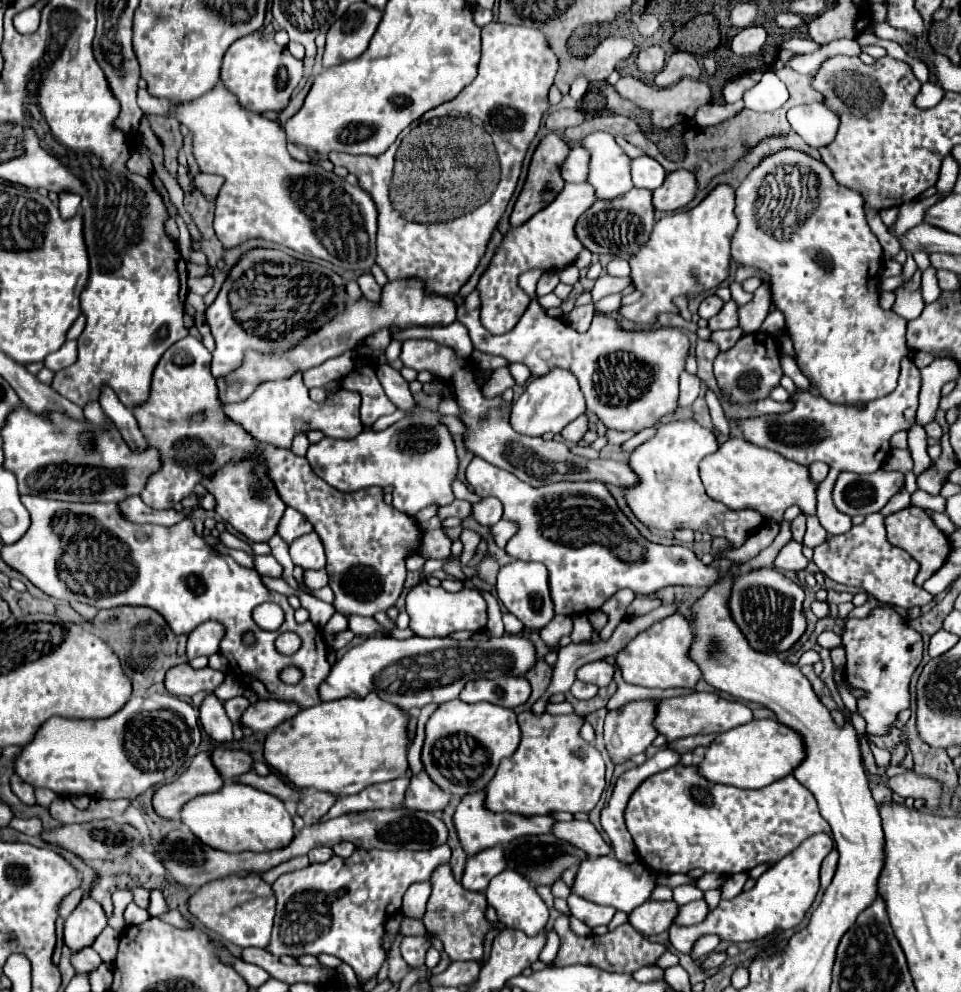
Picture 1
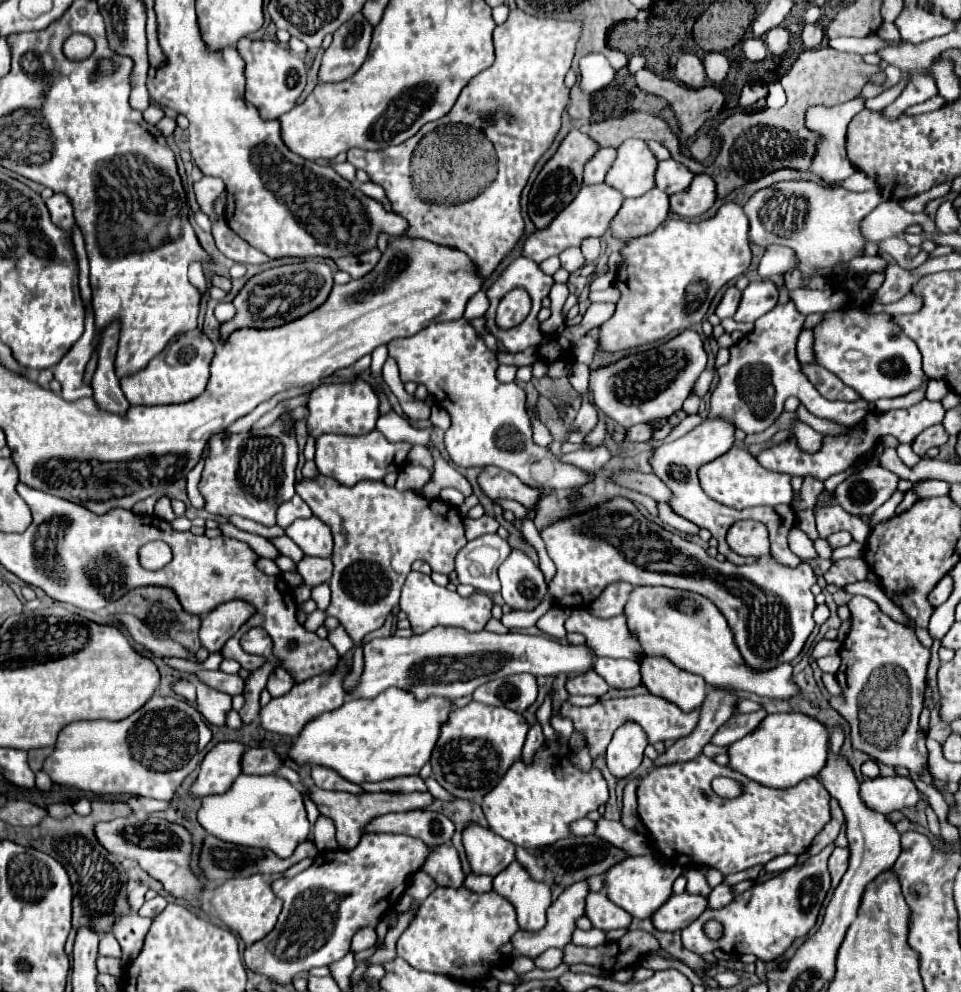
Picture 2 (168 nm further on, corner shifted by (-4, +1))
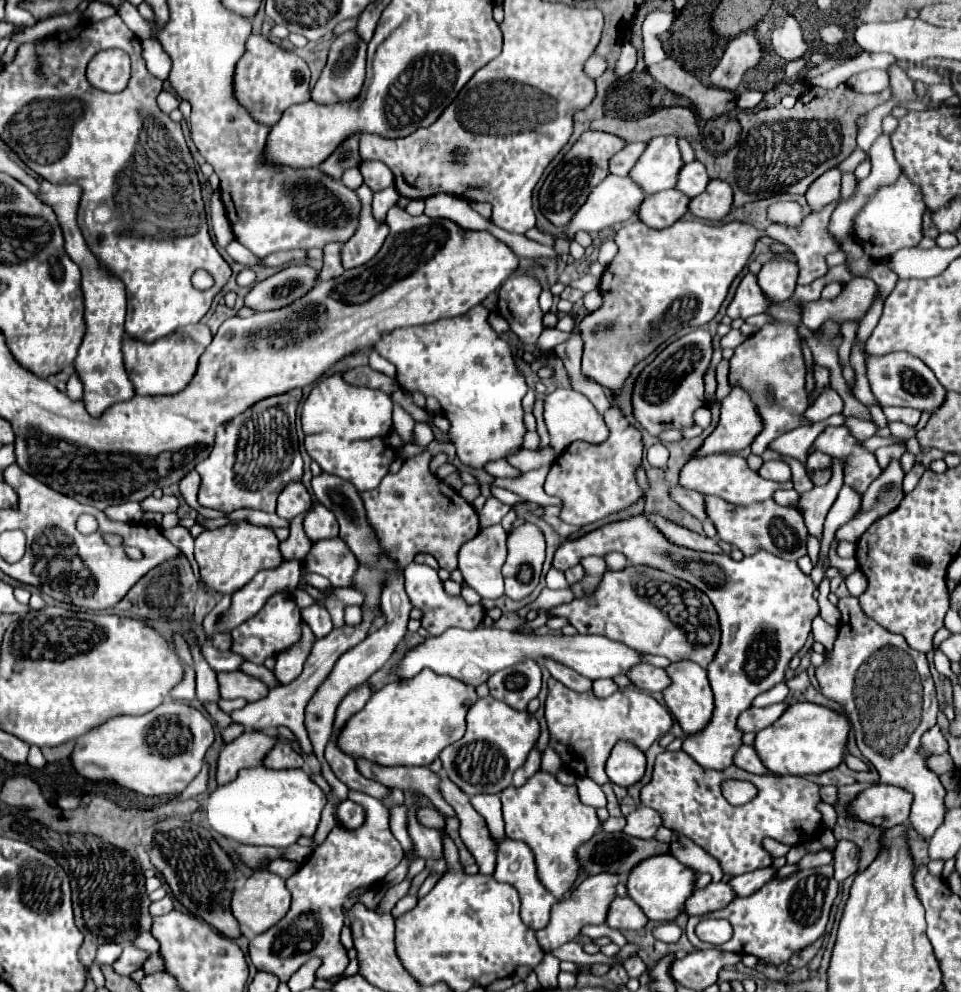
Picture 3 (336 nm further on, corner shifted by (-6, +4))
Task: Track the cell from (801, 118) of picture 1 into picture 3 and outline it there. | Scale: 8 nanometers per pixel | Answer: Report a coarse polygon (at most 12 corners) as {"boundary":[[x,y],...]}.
{"boundary":[[839,169],[823,173],[805,195],[811,213],[841,199]]}

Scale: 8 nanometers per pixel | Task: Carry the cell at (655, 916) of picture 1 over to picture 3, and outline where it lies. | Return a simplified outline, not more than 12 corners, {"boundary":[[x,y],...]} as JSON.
{"boundary":[[729,883],[697,889],[685,905],[689,915],[717,911],[735,899]]}

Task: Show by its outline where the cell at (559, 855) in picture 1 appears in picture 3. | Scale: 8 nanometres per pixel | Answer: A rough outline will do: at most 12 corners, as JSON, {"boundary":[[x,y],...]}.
{"boundary":[[603,833],[581,845],[583,871],[627,875],[669,843]]}

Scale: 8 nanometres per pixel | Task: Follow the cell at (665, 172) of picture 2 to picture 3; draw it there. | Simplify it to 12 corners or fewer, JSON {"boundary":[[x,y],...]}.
{"boundary":[[699,161],[681,169],[677,189],[689,197],[701,195],[711,179]]}

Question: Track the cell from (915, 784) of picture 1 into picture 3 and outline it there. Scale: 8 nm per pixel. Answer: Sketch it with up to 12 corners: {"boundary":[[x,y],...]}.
{"boundary":[[871,785],[847,817],[875,827],[907,821],[911,793]]}

